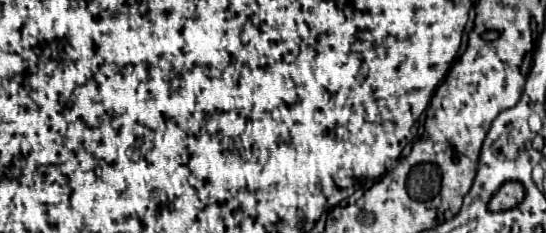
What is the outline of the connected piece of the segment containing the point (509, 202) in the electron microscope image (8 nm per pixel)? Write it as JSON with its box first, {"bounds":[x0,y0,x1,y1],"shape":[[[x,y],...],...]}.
{"bounds":[488,181,524,211],"shape":[[[508,181],[504,183],[498,193],[494,193],[494,197],[488,203],[490,211],[504,211],[504,209],[512,209],[516,207],[520,201],[524,199],[524,185],[520,181]]]}

